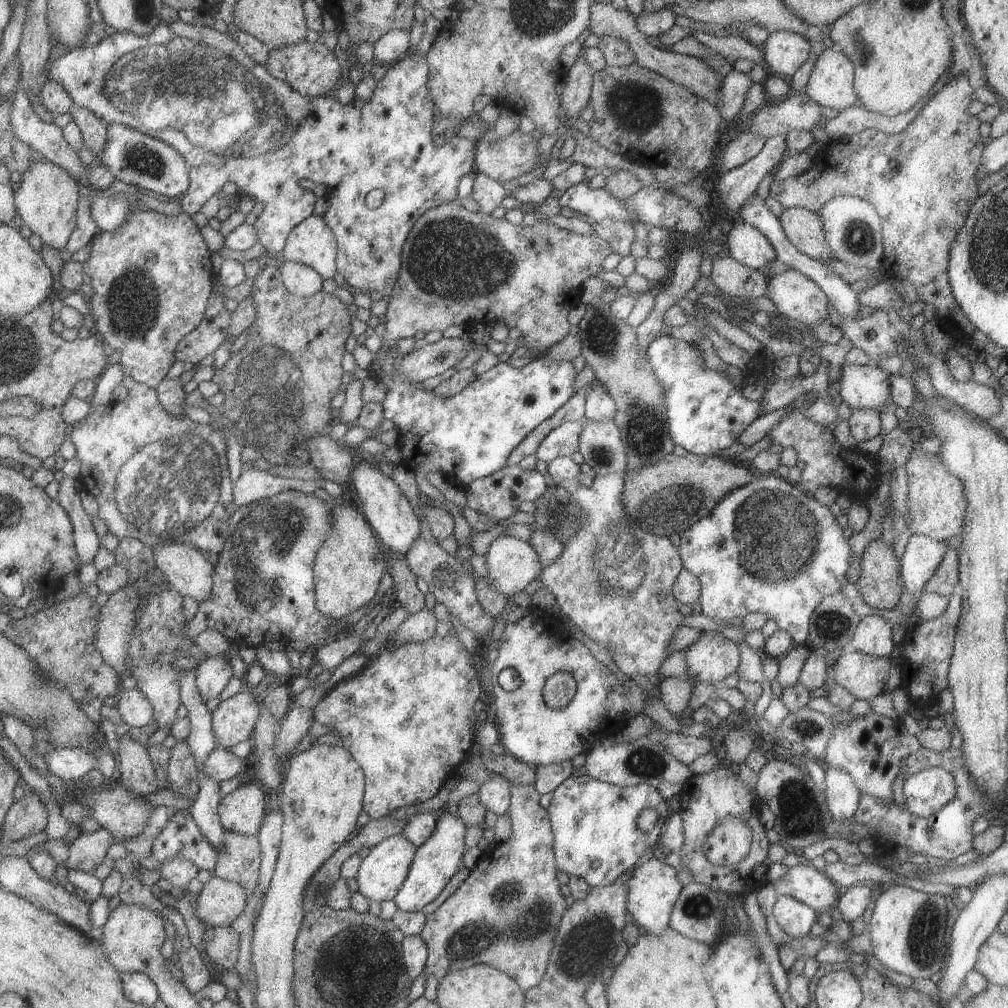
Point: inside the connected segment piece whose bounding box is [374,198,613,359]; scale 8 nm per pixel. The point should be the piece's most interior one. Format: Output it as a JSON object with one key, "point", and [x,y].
{"point":[458,267]}

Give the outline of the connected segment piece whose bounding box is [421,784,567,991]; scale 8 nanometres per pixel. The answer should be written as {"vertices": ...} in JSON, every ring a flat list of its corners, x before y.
{"vertices":[[534,785,510,788,510,806,507,810,512,820,513,833,510,840,495,844,483,852,476,867,460,887,447,898,435,912,427,916,422,929,422,940,428,947,425,969,426,975,434,974,440,981,452,970,470,968,476,964,488,964,514,978,523,991,534,988,542,982,546,974,550,952,554,948,554,938,564,911,565,897,557,879,557,864,554,854,554,834,550,818,540,806,540,794]]}

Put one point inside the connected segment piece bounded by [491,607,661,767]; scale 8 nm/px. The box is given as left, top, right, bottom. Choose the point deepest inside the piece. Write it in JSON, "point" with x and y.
{"point":[605,702]}

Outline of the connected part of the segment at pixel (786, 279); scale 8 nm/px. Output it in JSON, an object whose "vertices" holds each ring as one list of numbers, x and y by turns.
{"vertices":[[790,268,767,281,768,298,796,326,816,326,828,318,828,296,802,272]]}

